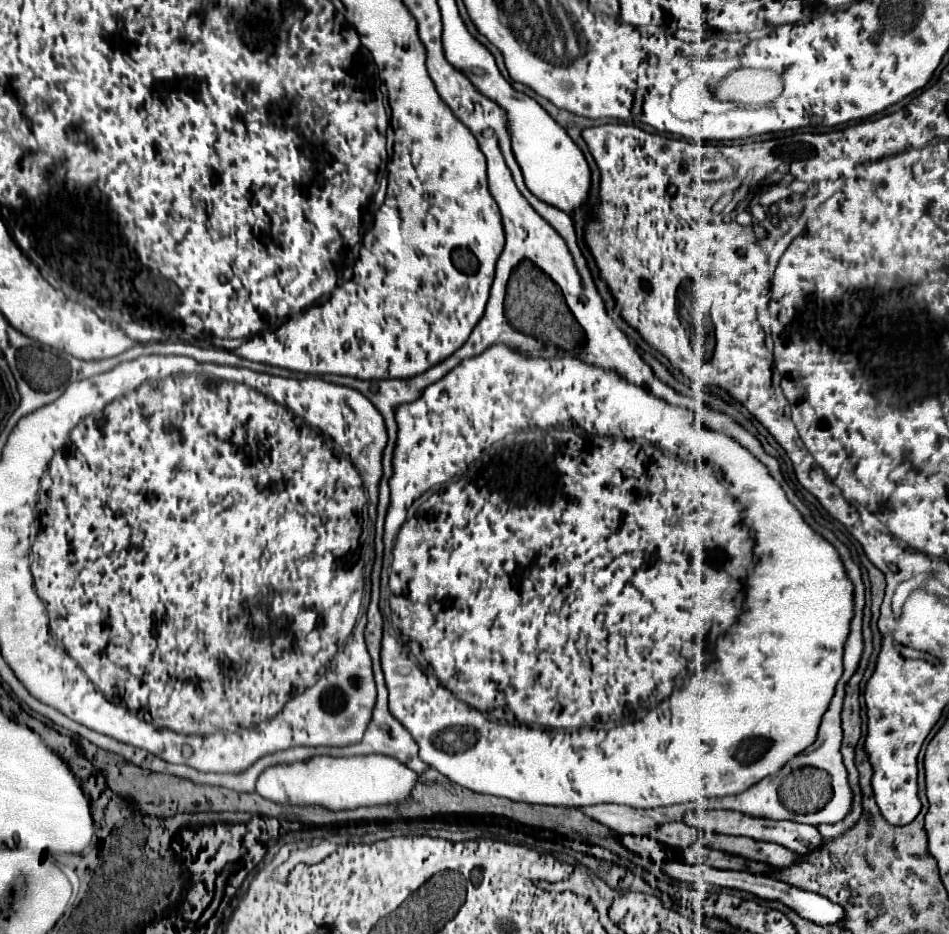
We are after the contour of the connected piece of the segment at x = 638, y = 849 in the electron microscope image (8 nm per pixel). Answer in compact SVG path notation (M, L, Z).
M618 835L622 845L638 855L650 855L652 853L652 859L666 859L666 847L660 845L658 841L652 841L650 837L632 837L632 835Z

